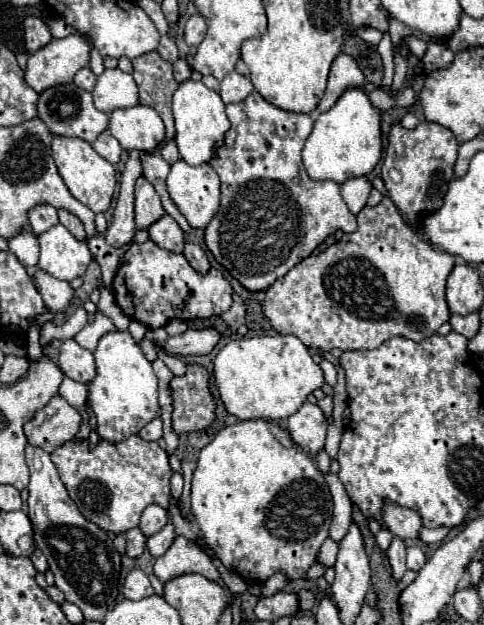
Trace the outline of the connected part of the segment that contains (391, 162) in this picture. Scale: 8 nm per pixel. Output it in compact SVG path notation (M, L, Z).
M421 122L415 130L405 130L399 124L391 128L389 148L381 168L381 178L385 182L389 198L395 202L407 224L415 226L419 214L431 212L441 206L441 200L447 192L445 186L453 178L457 150L459 144L453 132L439 124Z

